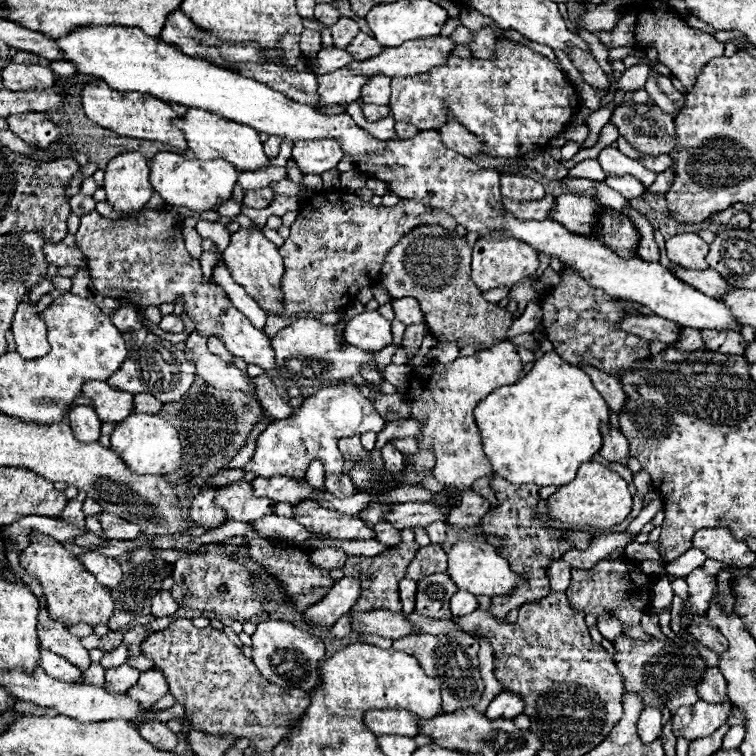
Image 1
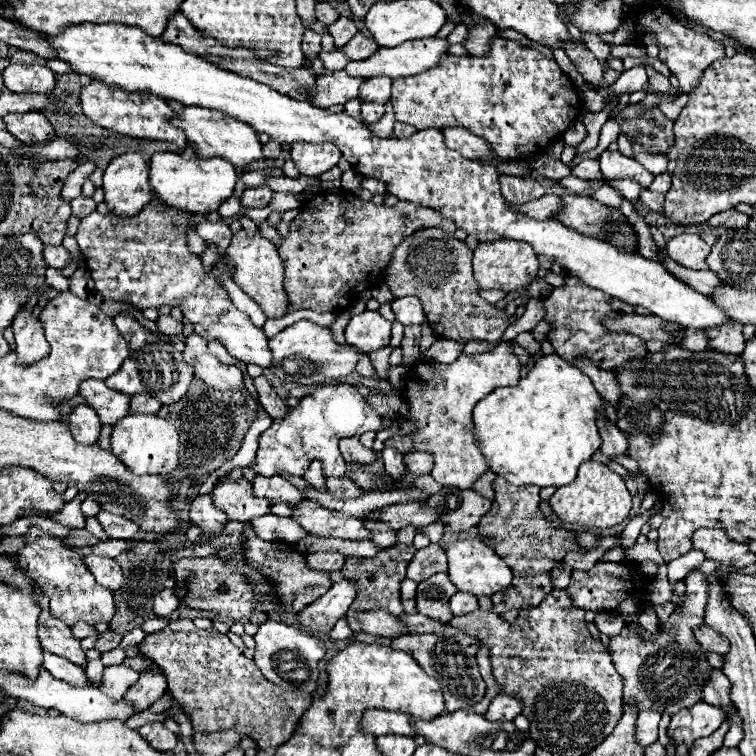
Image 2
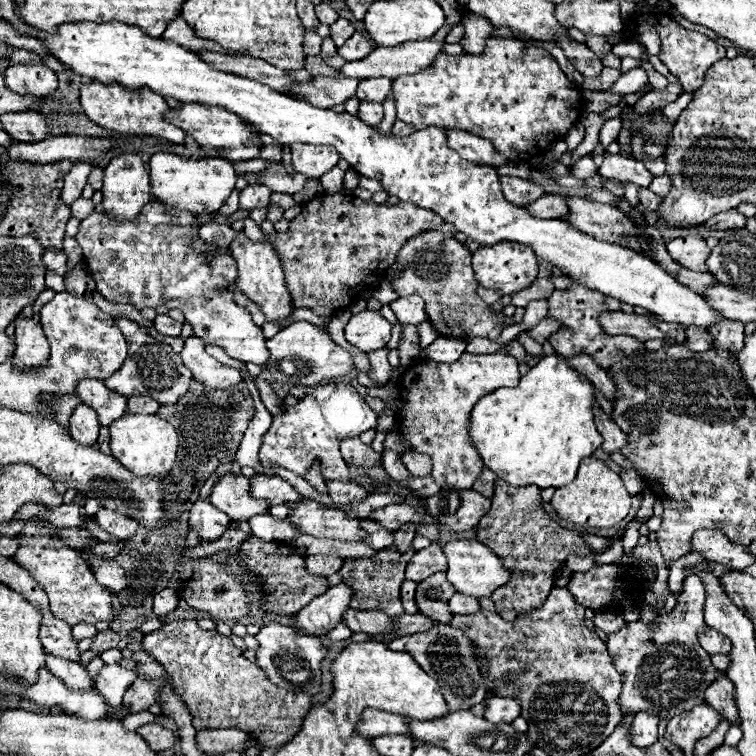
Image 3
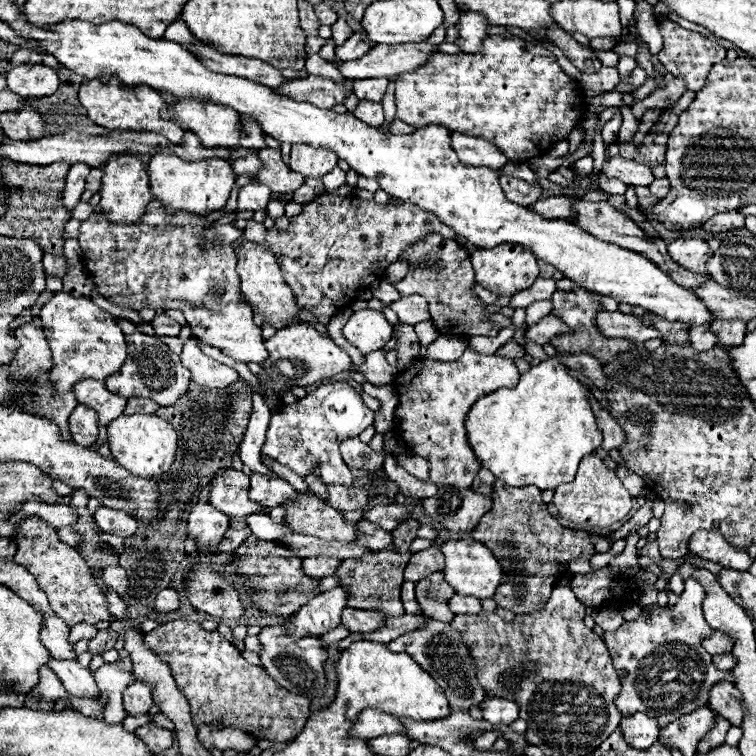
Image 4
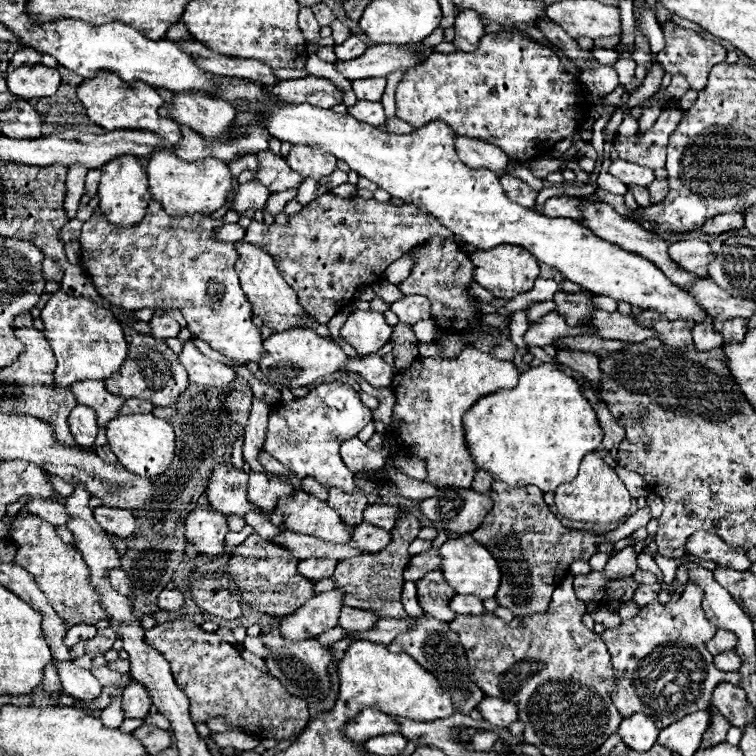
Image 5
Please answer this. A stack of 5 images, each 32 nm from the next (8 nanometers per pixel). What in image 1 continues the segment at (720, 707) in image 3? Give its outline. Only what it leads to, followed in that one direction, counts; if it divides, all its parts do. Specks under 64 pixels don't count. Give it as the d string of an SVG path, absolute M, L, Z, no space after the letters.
M708 668L700 682L700 698L710 704L720 704L720 700L728 700L726 680L718 668Z

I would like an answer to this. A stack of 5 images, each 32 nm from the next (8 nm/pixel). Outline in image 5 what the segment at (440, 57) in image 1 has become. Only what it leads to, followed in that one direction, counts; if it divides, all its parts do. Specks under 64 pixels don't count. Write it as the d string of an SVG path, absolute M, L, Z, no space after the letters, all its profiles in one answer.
M370 46L364 56L356 60L336 60L336 70L348 80L362 80L362 78L380 78L388 76L398 68L412 68L420 64L412 50L402 46Z

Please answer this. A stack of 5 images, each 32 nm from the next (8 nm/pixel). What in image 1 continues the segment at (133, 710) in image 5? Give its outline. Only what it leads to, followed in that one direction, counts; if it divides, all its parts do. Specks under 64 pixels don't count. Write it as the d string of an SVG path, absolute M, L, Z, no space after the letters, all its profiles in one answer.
M146 670L140 672L140 680L126 692L126 696L132 696L138 704L148 704L148 708L160 700L164 694L168 694L168 684L160 670Z

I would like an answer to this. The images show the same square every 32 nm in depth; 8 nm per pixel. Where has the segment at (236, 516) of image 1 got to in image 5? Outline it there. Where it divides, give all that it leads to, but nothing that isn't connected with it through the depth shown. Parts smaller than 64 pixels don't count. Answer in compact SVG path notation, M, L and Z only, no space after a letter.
M220 462L208 478L206 496L218 512L244 516L248 510L256 510L256 506L246 500L246 488L248 474L230 462Z

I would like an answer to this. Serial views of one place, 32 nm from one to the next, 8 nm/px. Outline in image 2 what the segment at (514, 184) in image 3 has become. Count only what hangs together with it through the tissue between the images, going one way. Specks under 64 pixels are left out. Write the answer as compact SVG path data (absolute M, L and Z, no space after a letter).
M500 176L502 194L512 204L526 204L528 200L536 200L544 196L544 188L534 182L532 178L518 178L518 176Z

